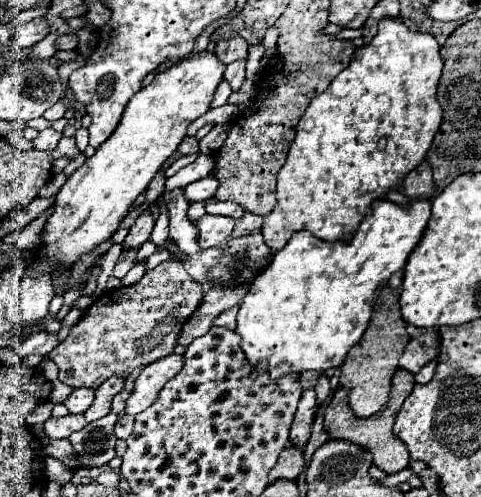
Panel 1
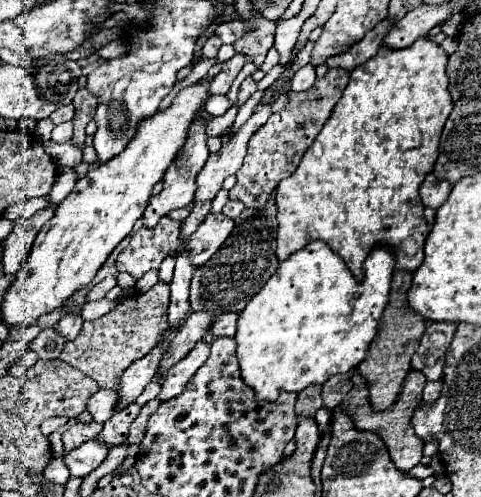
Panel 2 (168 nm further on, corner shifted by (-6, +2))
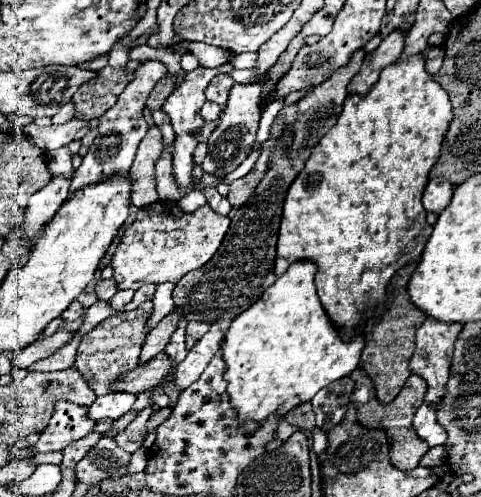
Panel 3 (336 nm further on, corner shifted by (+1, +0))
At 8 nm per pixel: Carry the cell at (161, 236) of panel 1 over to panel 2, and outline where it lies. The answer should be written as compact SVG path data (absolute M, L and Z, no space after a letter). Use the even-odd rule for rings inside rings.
M167 256L159 268L159 280L161 282L171 282L173 278L173 266L175 266L175 258L173 256Z

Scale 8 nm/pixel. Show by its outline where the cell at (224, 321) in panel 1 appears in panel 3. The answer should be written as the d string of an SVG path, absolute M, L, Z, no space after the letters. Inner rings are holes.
M190 322L188 332L186 332L186 348L190 350L208 330L210 330L208 322Z

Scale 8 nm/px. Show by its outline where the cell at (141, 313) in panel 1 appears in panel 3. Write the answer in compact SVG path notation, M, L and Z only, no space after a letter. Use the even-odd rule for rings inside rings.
M152 302L140 304L136 310L120 312L116 316L110 316L102 320L92 332L88 332L76 352L74 368L82 374L82 378L88 382L88 386L94 390L96 396L112 392L112 382L122 378L126 372L138 366L140 350L146 338L146 324L152 314Z

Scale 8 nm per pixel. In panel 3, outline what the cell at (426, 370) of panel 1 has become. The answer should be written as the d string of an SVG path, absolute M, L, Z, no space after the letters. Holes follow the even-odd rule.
M424 402L416 414L414 414L414 430L416 434L428 444L428 446L440 446L446 440L446 432L444 428L440 428L440 424L436 422L436 412L434 408Z

